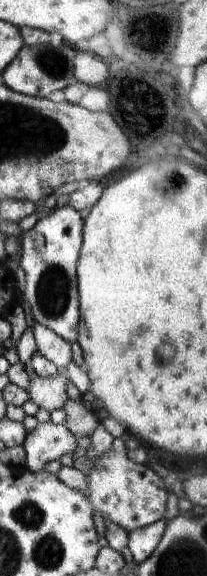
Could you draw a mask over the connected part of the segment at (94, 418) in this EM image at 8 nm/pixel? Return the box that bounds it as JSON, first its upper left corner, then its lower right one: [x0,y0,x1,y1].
[64,399,102,438]

